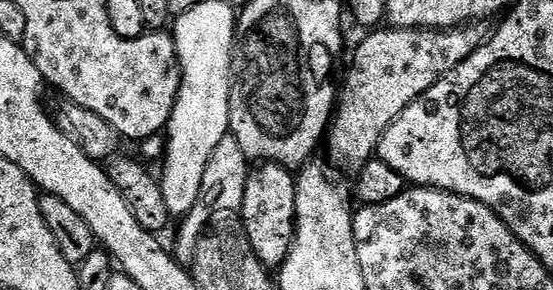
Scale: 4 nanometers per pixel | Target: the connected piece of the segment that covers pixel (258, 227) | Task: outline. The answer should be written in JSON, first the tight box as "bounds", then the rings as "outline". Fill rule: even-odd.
{"bounds":[240,161,298,271],"outline":[[[271,161],[251,168],[246,175],[240,216],[244,231],[248,231],[252,251],[256,251],[256,259],[260,259],[260,263],[271,271],[277,270],[288,259],[294,242],[297,186],[298,182],[291,170]]]}

